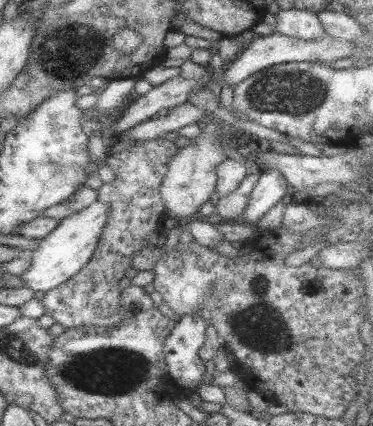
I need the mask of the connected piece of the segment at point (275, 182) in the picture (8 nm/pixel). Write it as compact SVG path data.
M265 167L257 170L259 172L258 180L249 194L249 200L247 200L242 217L237 219L239 223L247 225L247 227L255 226L258 219L277 201L289 200L287 181L277 169Z

